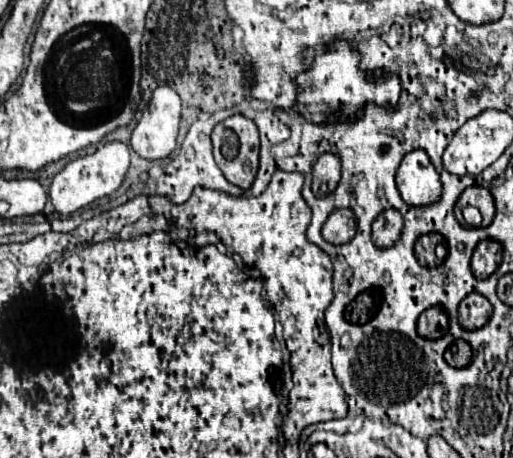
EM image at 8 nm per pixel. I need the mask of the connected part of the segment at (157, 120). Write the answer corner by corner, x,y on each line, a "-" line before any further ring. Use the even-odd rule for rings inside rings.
156,87
142,119
132,131
132,149
144,159
164,159
176,149
180,125
180,97
168,87

